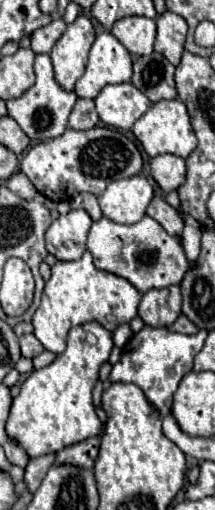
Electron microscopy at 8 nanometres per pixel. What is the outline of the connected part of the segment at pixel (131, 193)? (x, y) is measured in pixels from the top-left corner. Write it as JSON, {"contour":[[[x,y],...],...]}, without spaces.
{"contour":[[[136,174],[124,180],[112,180],[112,184],[108,184],[98,200],[102,214],[108,220],[120,224],[134,224],[146,214],[152,196],[154,190],[150,182],[142,174]]]}

